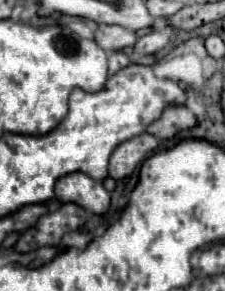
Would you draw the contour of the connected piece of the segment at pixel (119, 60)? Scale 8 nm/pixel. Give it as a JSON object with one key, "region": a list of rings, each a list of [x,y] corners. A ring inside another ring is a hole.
{"region":[[[113,51],[109,53],[109,75],[115,75],[121,67],[127,67],[131,59],[123,51]]]}

